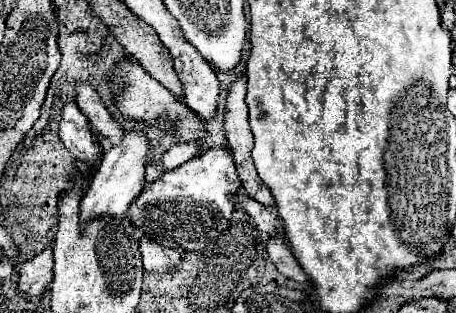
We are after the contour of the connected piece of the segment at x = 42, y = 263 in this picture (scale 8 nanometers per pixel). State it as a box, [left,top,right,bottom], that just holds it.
[19,247,53,297]

